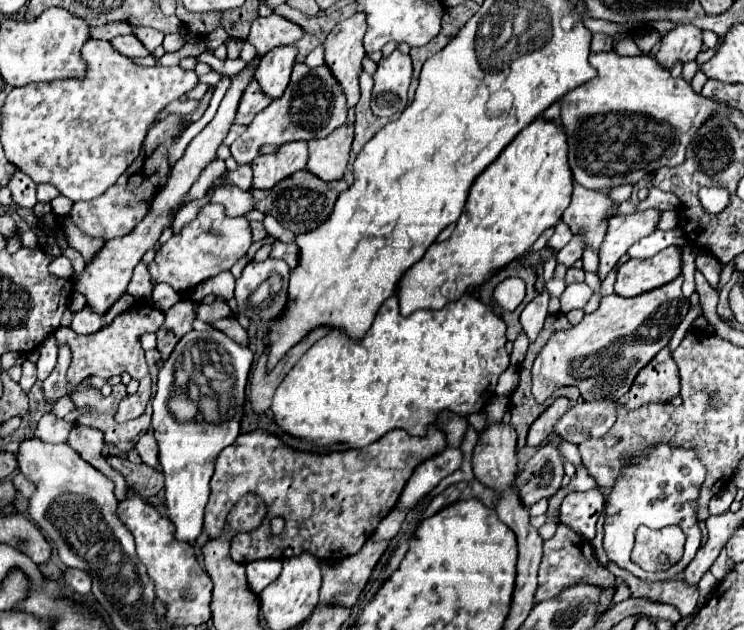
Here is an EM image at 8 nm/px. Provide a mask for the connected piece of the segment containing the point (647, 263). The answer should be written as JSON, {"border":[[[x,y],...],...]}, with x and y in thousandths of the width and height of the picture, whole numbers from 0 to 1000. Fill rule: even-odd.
{"border":[[[903,389],[874,411],[844,411],[828,433],[825,462],[836,471],[852,471],[887,456],[914,437],[914,392]]]}

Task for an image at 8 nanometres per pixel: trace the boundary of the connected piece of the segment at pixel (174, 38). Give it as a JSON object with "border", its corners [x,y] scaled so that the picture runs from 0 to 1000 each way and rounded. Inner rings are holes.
{"border":[[[242,52],[224,54],[220,59],[218,73],[224,84],[233,84],[243,78],[250,65],[243,59]]]}

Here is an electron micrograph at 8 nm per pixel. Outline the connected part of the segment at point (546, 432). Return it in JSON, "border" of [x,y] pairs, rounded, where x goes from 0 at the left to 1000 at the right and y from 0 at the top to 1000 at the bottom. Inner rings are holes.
{"border":[[[761,630],[747,633],[712,678],[710,684],[710,706],[715,710],[726,710],[731,700],[737,700],[745,690],[745,675],[750,671],[750,665],[763,652],[766,640]]]}

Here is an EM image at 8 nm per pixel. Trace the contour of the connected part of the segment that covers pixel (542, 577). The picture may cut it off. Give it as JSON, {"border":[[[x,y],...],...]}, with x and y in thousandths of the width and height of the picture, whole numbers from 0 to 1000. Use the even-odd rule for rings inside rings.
{"border":[[[750,833],[747,849],[731,862],[731,884],[728,884],[726,906],[723,906],[720,957],[747,948],[758,932],[769,929],[769,925],[798,925],[798,929],[812,932],[812,941],[809,941],[809,948],[806,948],[804,973],[812,973],[812,970],[820,963],[823,944],[825,944],[825,932],[828,932],[825,913],[801,887],[793,859],[782,856],[782,849],[774,849],[774,843],[769,843],[766,837]]]}

